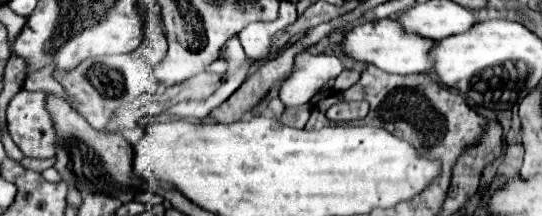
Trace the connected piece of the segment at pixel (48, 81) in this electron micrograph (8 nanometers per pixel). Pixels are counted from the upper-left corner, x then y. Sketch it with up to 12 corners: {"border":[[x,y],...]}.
{"border":[[53,64],[29,74],[23,88],[29,92],[55,92],[67,100],[67,92],[51,76]]}

